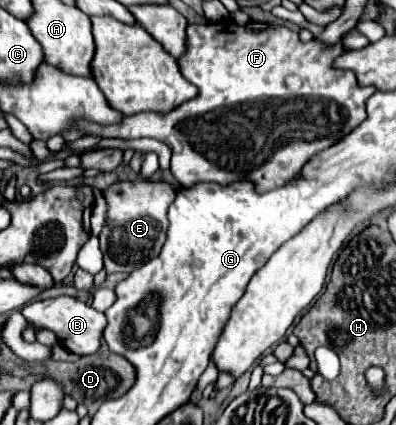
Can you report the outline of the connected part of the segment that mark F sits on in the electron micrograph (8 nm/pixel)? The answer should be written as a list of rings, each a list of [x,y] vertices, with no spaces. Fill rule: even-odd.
[[[231,18],[205,24],[187,26],[187,50],[185,56],[177,60],[179,70],[185,80],[199,88],[199,94],[193,100],[177,106],[169,114],[141,112],[137,116],[125,116],[121,124],[81,124],[81,132],[65,132],[65,142],[75,142],[83,136],[101,136],[101,138],[157,138],[171,146],[171,172],[175,180],[191,188],[197,182],[217,182],[231,184],[235,180],[251,180],[259,194],[273,188],[285,186],[293,180],[301,166],[317,152],[329,148],[347,136],[365,120],[365,102],[373,96],[373,88],[357,86],[355,74],[351,70],[331,68],[335,56],[345,52],[341,44],[323,46],[317,40],[301,42],[297,32],[287,26],[269,26],[263,30],[249,30],[235,24]],[[287,76],[295,76],[301,88],[287,88]]]

